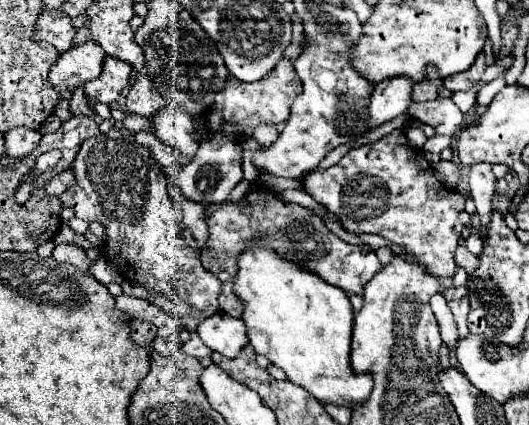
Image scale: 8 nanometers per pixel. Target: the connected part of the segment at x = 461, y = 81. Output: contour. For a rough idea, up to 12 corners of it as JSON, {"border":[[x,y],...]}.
{"border":[[484,53],[468,71],[446,77],[450,91],[468,91],[486,71]]}

